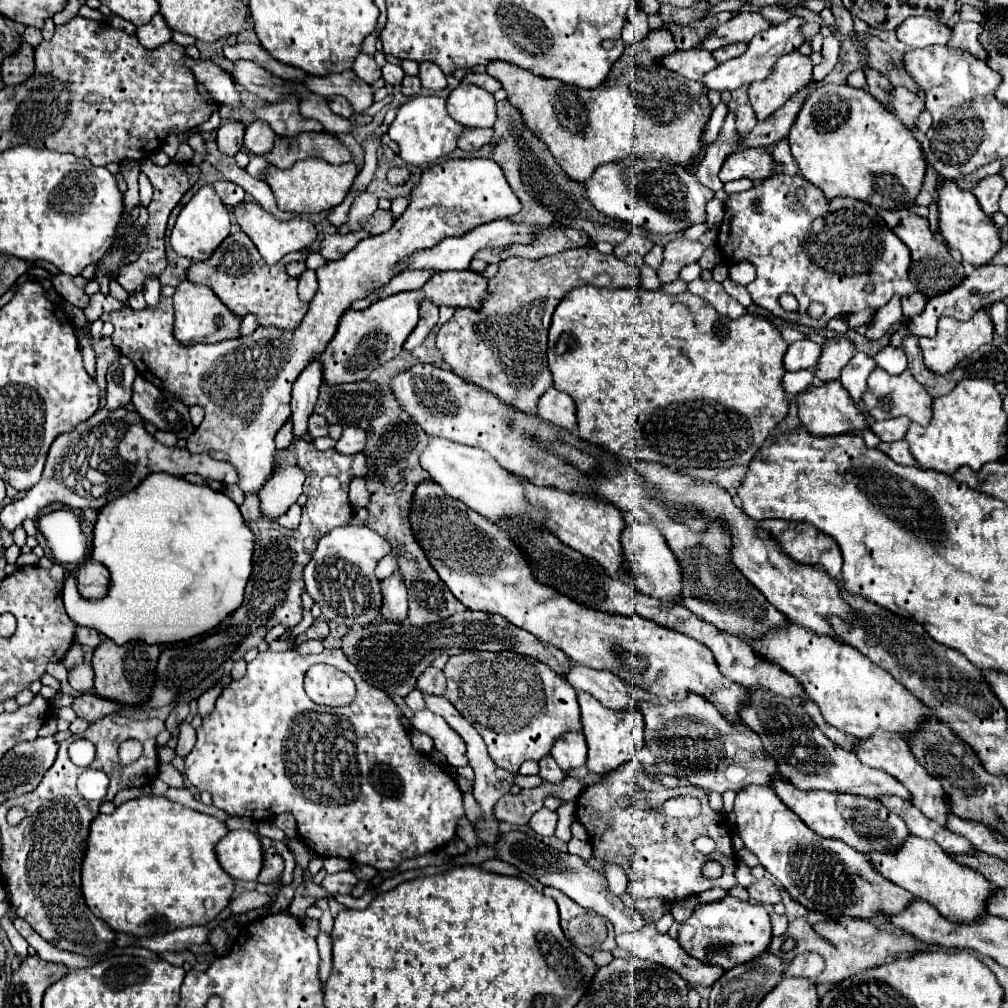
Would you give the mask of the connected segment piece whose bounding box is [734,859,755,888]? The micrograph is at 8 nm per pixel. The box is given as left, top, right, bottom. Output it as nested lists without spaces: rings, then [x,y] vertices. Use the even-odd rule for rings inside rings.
[[[740,859],[737,861],[736,870],[734,872],[734,876],[738,884],[749,887],[754,881],[755,878],[751,874],[751,869],[744,864]]]

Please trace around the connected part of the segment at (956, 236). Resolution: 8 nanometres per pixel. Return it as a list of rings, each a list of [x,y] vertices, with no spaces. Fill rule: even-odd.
[[[944,178],[938,186],[938,228],[948,248],[960,252],[962,262],[972,264],[974,268],[988,264],[992,256],[1002,248],[1000,230],[996,228],[994,220],[982,212],[980,204],[976,202],[976,196],[970,190],[958,188],[956,180]]]

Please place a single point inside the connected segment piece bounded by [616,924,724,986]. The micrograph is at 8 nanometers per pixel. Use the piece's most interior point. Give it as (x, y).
(648, 944)

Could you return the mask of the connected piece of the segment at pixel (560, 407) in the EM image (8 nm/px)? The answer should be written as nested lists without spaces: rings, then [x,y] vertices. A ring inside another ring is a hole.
[[[550,388],[538,402],[538,416],[542,416],[546,422],[552,422],[556,426],[562,426],[566,430],[576,428],[576,406],[574,400],[556,390]]]

